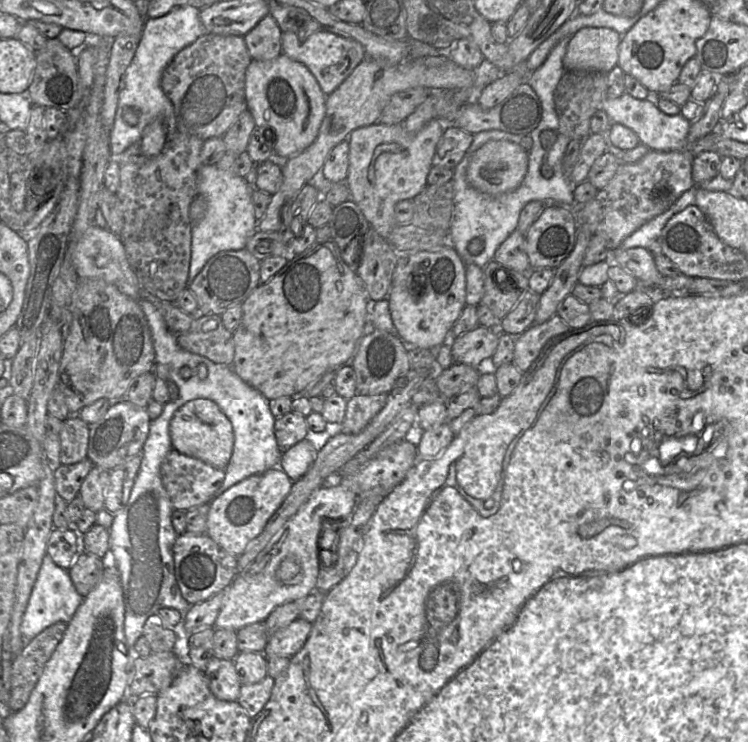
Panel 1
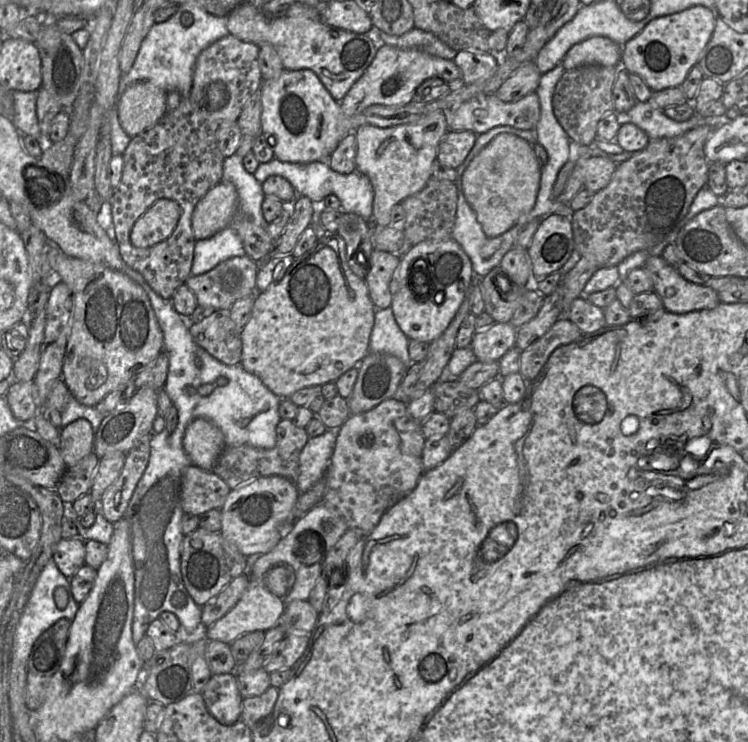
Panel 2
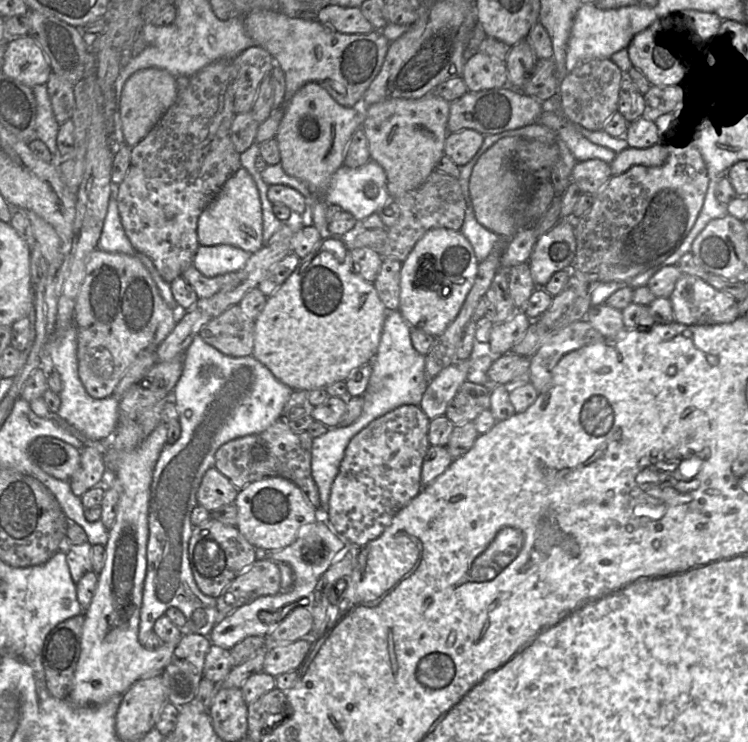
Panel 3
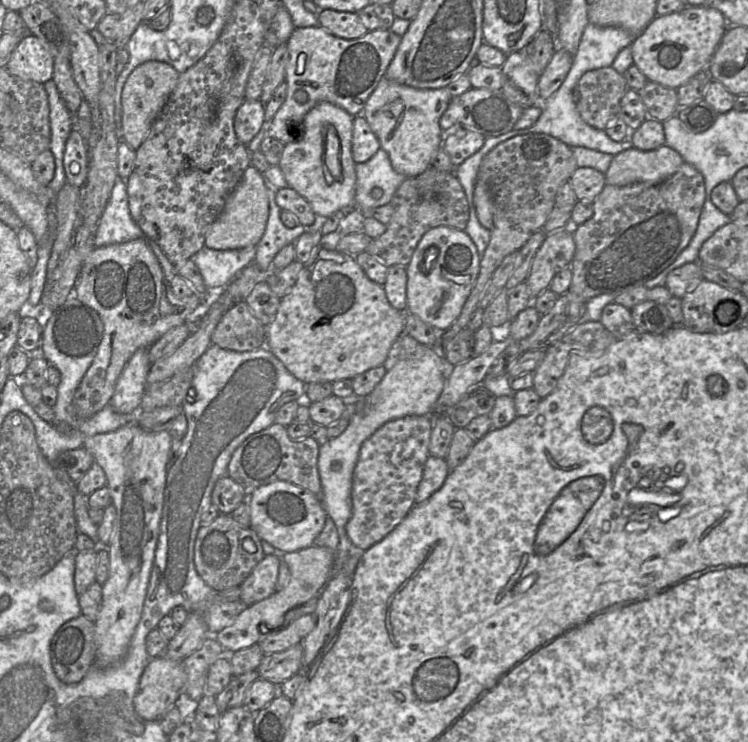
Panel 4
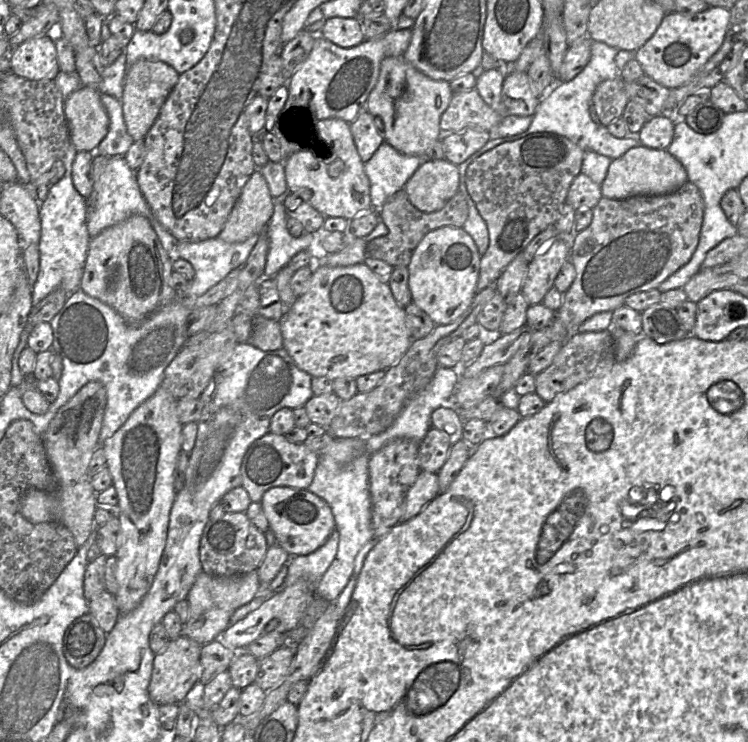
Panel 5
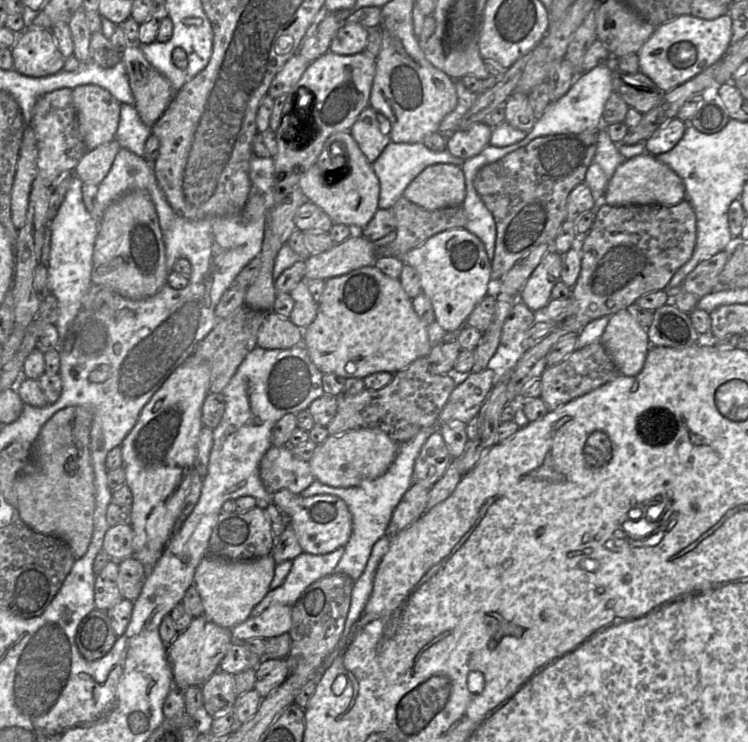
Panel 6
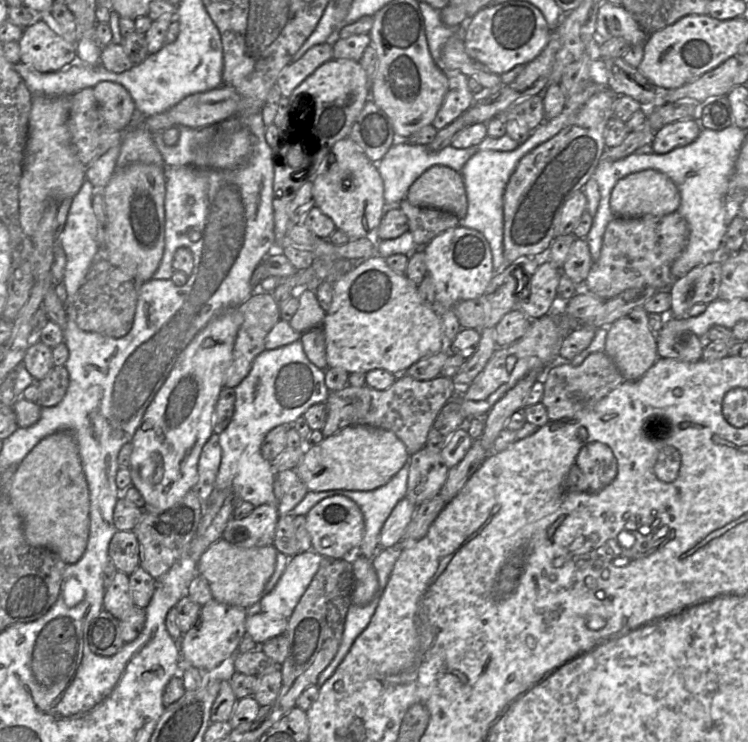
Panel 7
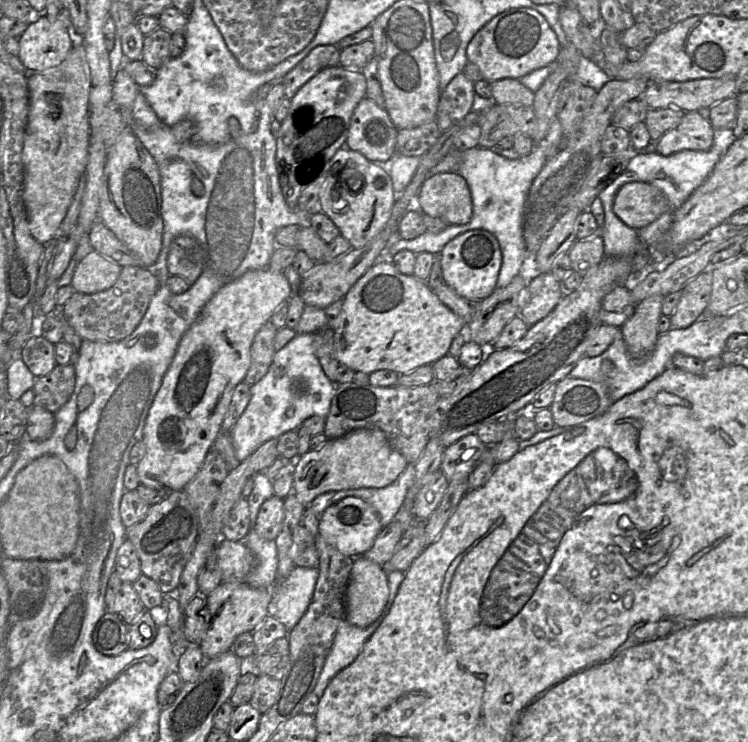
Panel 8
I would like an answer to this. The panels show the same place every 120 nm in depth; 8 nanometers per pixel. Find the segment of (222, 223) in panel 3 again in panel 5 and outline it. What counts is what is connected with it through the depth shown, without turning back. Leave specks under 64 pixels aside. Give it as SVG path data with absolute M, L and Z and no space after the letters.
M259 169L251 175L233 207L231 214L219 234L227 243L241 243L256 234L262 234L274 212L274 198L271 196L266 179Z

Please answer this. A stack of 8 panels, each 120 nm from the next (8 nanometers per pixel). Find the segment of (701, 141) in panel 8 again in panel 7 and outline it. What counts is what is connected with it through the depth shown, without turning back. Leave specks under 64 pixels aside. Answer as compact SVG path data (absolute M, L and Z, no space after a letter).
M682 119L665 125L654 135L653 152L666 154L675 148L692 143L701 131L699 123L694 119Z

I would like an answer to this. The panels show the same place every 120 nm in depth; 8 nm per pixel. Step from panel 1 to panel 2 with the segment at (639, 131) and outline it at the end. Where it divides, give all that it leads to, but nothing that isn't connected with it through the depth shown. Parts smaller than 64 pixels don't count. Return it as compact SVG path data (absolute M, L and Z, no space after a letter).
M638 101L628 112L616 114L621 125L627 122L635 124L646 132L650 140L676 137L699 125L718 128L731 121L725 115L703 118L694 114L690 119L678 122L650 101Z

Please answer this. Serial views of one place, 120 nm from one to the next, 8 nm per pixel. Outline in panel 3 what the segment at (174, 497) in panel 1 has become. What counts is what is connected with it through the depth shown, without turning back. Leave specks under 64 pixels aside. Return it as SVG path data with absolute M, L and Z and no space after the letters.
M216 468L206 471L197 491L197 503L209 512L235 502L239 490Z

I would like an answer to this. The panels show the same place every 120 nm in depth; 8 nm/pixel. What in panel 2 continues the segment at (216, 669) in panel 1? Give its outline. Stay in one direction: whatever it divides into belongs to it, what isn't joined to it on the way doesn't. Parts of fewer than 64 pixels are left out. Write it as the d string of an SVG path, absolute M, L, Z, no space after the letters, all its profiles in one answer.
M235 673L212 675L202 696L209 713L223 725L232 725L241 718L243 697Z

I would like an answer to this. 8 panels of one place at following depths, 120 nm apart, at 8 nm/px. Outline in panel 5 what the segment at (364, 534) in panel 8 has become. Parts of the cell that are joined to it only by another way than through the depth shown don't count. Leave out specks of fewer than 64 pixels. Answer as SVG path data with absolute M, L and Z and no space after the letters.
M274 487L264 493L260 503L276 543L291 557L314 552L335 530L335 519L329 505L307 489Z

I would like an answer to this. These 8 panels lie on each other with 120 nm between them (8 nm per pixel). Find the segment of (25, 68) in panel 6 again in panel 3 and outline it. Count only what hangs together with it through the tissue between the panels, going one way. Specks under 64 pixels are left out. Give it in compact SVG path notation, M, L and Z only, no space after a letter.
M28 34L8 39L1 72L27 86L46 84L52 68L38 43Z

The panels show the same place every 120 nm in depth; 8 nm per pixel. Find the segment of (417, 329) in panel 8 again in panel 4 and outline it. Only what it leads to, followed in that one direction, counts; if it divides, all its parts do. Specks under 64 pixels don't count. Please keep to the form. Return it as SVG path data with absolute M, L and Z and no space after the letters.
M319 246L313 251L310 260L304 264L304 268L299 274L297 282L293 288L280 300L280 305L275 318L266 327L266 343L268 348L287 368L287 370L303 383L336 382L339 380L354 379L356 376L379 366L387 366L389 363L390 351L405 332L405 311L399 311L389 303L383 286L370 280L360 265L356 262L355 256L342 253L336 249L329 249Z

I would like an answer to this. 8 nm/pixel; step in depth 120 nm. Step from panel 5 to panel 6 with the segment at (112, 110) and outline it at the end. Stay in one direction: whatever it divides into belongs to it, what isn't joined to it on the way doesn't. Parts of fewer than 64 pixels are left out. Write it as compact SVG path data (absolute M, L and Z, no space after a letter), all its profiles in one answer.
M121 103L120 120L115 140L121 148L143 156L146 140L152 135L152 127L145 125L133 105Z

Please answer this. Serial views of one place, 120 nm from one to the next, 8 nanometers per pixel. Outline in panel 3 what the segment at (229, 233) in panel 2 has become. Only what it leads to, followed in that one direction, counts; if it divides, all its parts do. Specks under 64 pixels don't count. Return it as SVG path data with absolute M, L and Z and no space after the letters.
M200 245L192 264L205 277L212 278L240 271L251 255L251 253L231 245Z

